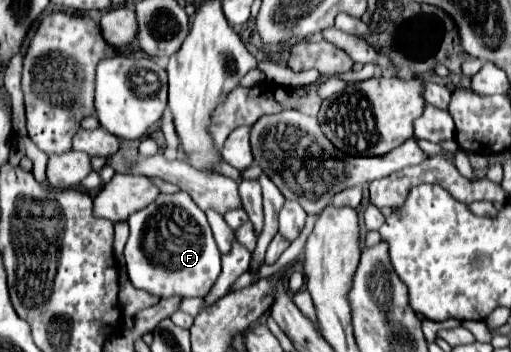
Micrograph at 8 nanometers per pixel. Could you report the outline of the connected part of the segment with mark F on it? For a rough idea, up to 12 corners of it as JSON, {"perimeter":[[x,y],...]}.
{"perimeter":[[183,190],[131,214],[129,280],[203,298],[221,274],[205,212]]}

